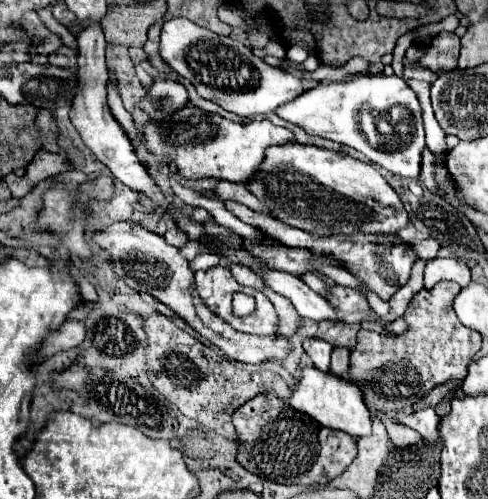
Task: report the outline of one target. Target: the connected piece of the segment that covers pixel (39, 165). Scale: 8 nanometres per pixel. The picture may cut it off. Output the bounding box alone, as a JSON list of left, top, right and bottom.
[24,150,66,184]

